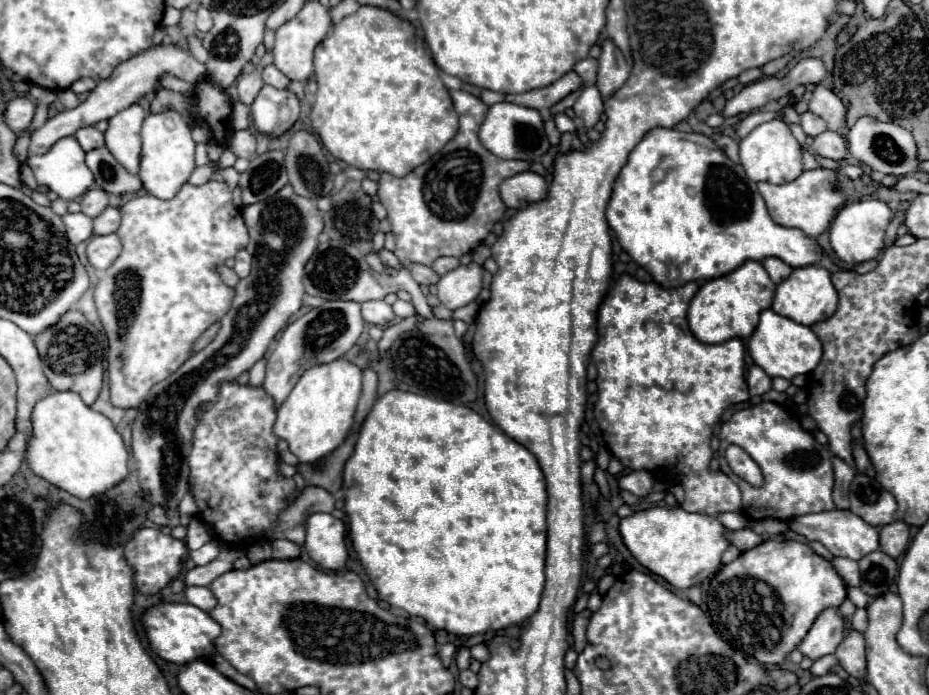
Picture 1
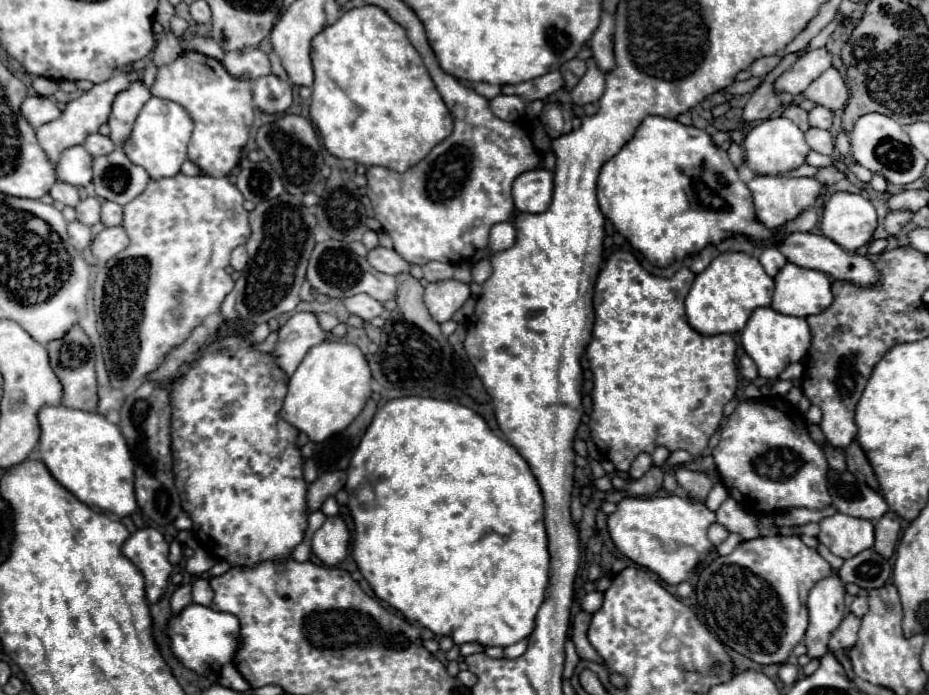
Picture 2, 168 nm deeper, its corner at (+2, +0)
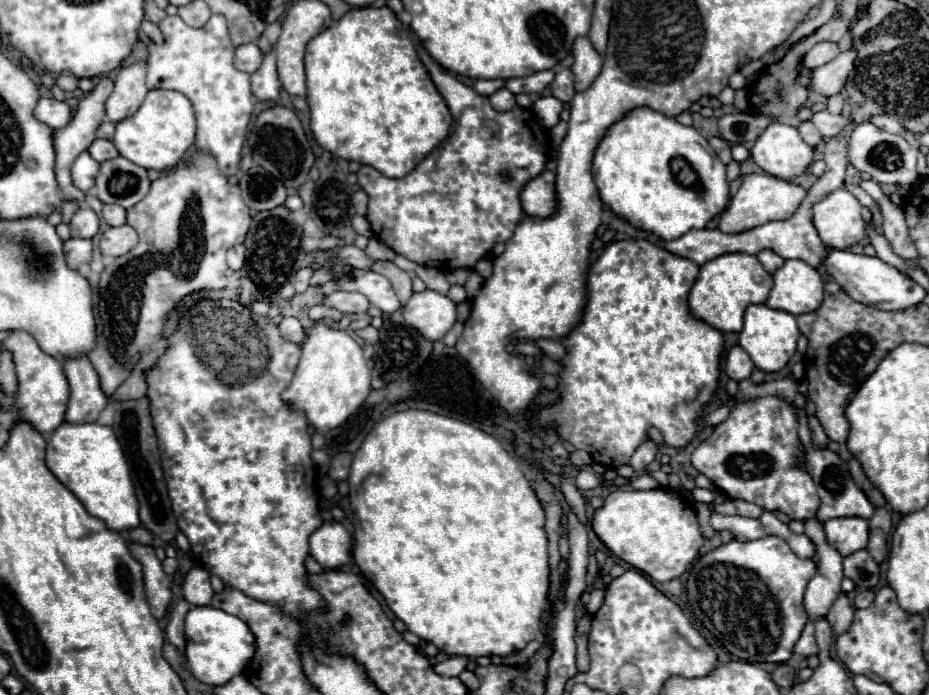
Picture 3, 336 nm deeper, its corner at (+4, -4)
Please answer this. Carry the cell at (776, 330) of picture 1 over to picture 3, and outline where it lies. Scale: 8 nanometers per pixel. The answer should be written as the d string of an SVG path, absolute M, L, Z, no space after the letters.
M766 304L748 306L744 312L744 328L740 332L740 346L750 354L754 366L766 374L778 372L788 364L788 360L796 352L798 336L800 336L800 330L798 330L796 318L788 312L772 310Z

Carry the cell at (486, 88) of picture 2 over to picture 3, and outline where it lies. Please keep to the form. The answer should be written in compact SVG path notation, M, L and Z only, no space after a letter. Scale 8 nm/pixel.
M476 80L474 90L482 96L492 96L492 92L500 90L504 86L504 80Z

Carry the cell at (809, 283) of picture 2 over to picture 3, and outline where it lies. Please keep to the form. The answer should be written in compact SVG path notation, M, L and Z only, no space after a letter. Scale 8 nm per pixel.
M786 260L784 266L774 272L774 288L772 288L766 304L770 308L792 312L794 316L800 316L800 314L814 312L822 304L822 298L824 298L822 274L816 268L812 268L810 264L804 264L802 260Z

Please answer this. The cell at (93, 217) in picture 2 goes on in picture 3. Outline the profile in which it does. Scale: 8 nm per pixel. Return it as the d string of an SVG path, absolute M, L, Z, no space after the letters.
M80 206L70 220L72 236L78 236L78 238L92 238L98 232L98 226L100 226L100 220L96 212L92 212L92 208L88 206Z

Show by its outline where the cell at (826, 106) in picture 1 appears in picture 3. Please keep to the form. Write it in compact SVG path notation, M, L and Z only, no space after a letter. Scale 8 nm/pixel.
M848 50L848 52L838 54L828 64L816 68L812 72L812 78L810 78L810 88L816 94L826 96L826 98L830 98L834 94L840 94L844 84L846 84L846 78L848 78L850 70L854 68L854 58L856 58L856 52Z

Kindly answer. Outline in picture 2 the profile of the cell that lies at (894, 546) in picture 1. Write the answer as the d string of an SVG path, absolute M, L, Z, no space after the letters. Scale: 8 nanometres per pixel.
M888 510L880 520L876 520L874 532L876 532L874 550L880 556L890 558L894 554L894 548L896 548L896 542L898 542L898 534L900 534L900 516L894 514L892 510Z

